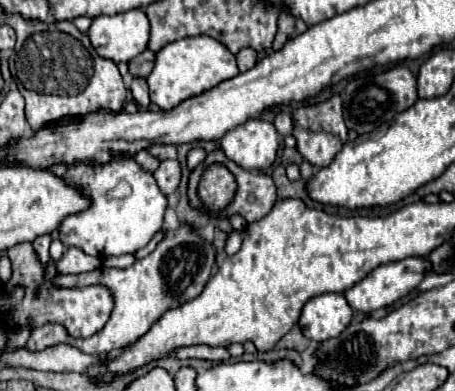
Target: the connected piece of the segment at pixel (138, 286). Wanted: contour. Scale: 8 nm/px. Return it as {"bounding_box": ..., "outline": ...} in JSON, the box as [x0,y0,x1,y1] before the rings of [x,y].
{"bounding_box":[25,223,217,355],"outline":[[[181,223],[177,229],[165,231],[163,239],[159,241],[159,245],[153,253],[149,253],[141,261],[135,261],[127,269],[99,267],[95,271],[79,273],[79,275],[57,275],[53,283],[61,285],[61,287],[83,287],[83,285],[95,285],[95,283],[109,287],[113,293],[113,299],[115,299],[115,309],[113,309],[109,321],[105,323],[103,331],[95,333],[93,337],[75,339],[75,337],[69,337],[69,333],[65,331],[63,325],[47,323],[47,325],[31,331],[31,337],[25,345],[25,349],[27,351],[43,351],[47,347],[67,343],[89,355],[103,355],[109,351],[119,351],[119,349],[131,345],[143,333],[147,333],[149,327],[167,309],[179,307],[179,305],[195,299],[203,291],[205,283],[209,281],[209,277],[213,273],[215,257],[217,257],[217,251],[215,251],[213,243],[207,243],[189,223]]]}

